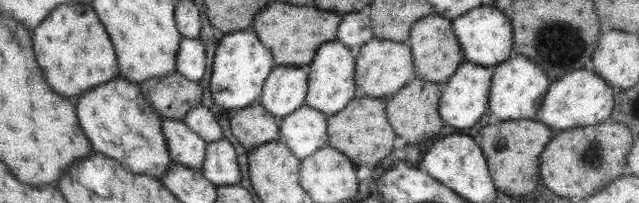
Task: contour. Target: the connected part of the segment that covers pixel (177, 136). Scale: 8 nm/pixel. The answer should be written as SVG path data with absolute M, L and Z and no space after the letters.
M161 117L161 130L172 162L201 171L207 143L179 120Z

